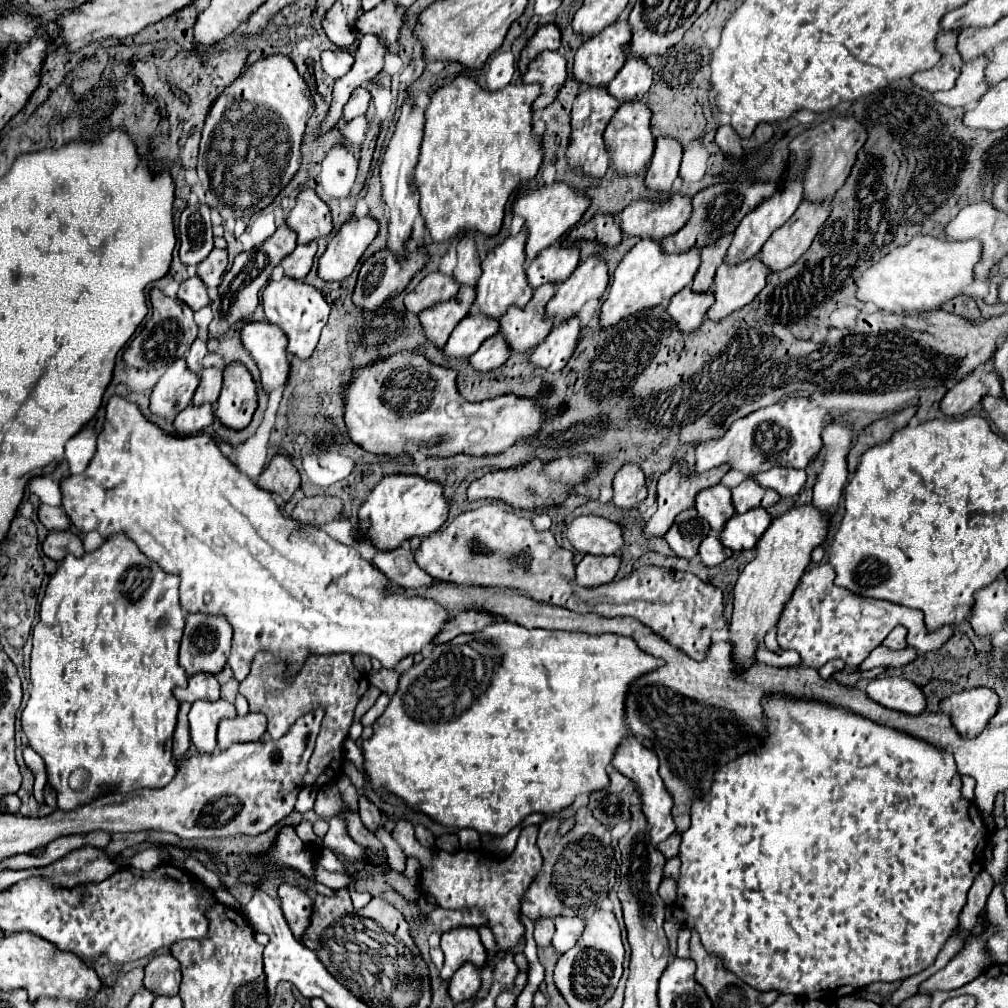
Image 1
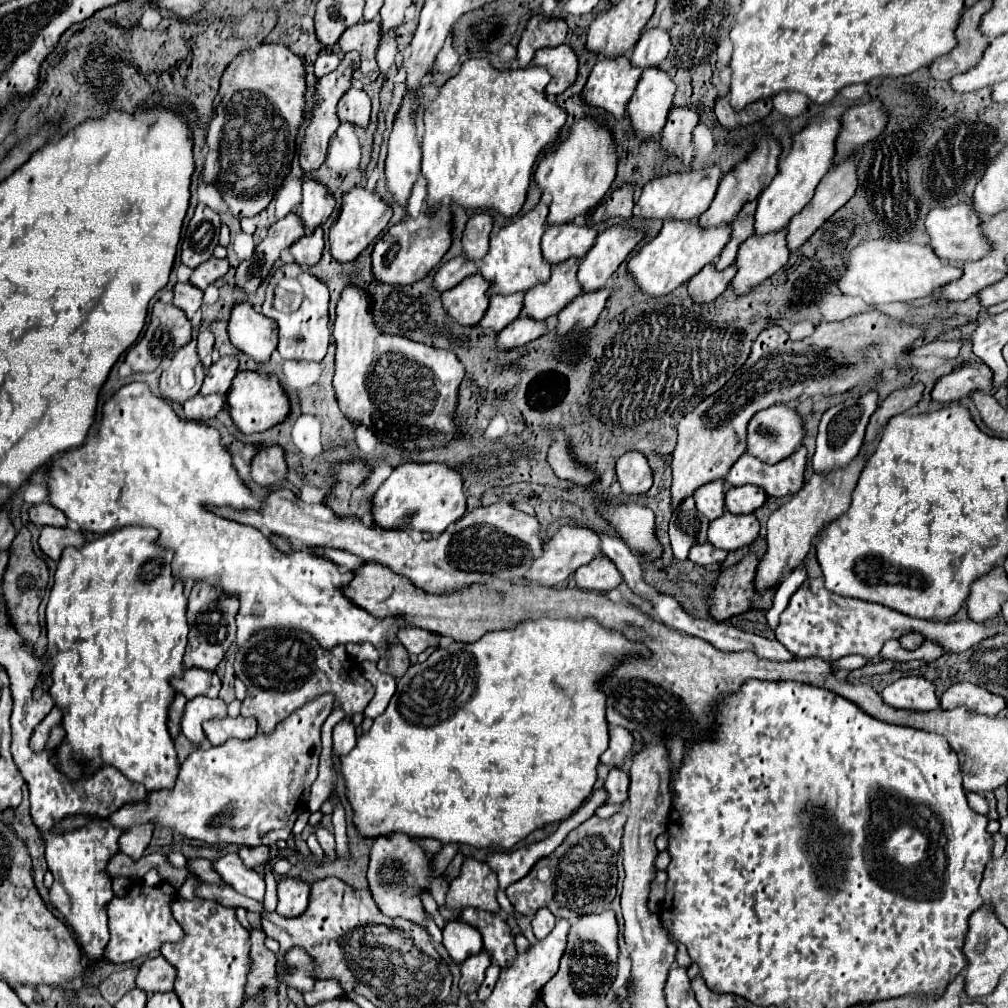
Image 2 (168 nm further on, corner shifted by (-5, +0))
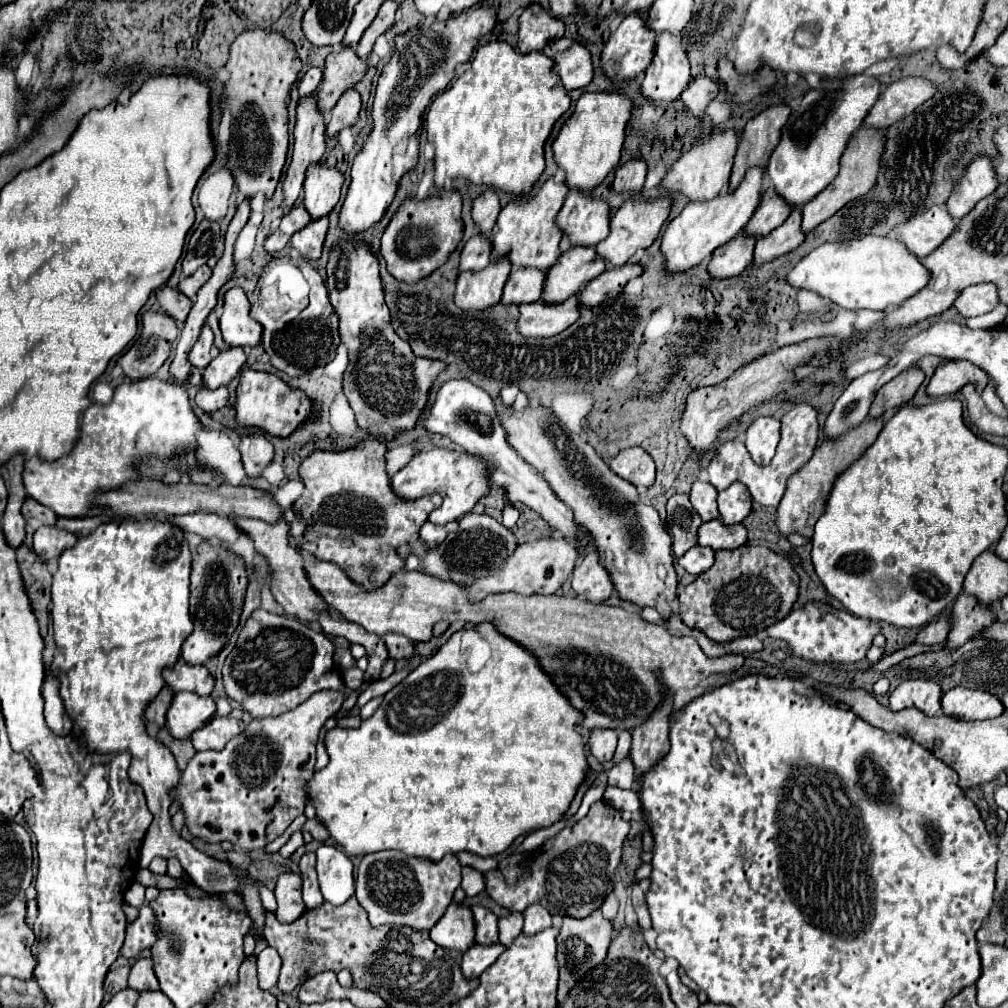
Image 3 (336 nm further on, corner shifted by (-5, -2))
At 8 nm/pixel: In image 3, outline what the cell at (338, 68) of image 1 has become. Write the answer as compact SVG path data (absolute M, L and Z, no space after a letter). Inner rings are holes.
M312 67L312 69L302 77L302 81L298 83L300 97L306 97L306 95L310 95L312 91L316 91L318 85L320 85L320 81L322 81L322 69L320 69L320 67Z

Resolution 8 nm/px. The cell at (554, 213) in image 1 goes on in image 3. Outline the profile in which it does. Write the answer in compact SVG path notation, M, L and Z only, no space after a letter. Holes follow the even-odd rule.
M582 93L574 113L562 125L558 137L552 143L554 161L566 173L566 185L572 191L594 191L610 171L620 163L620 149L624 143L624 127L630 119L630 99L612 93Z

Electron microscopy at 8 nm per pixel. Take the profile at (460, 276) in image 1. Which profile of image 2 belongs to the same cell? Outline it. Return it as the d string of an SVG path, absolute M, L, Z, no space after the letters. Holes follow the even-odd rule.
M482 211L470 217L464 237L462 237L462 245L464 245L464 253L466 257L480 261L482 255L486 255L488 251L488 243L490 243L490 231L492 231L492 215Z

